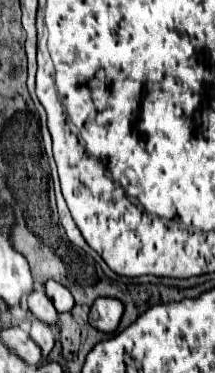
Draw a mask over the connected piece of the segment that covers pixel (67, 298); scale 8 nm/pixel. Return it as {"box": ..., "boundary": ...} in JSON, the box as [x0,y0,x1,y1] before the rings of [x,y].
{"box":[46,279,74,313],"boundary":[[[50,279],[50,281],[46,281],[46,293],[52,299],[52,303],[54,303],[54,307],[56,307],[58,313],[72,311],[74,299],[72,299],[72,293],[64,285],[60,285],[60,283],[56,283],[56,281]]]}

